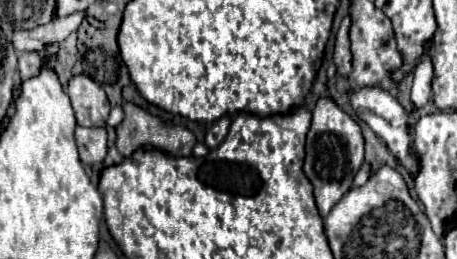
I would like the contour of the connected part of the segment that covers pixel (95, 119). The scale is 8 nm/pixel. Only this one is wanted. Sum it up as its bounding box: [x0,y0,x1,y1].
[66,76,110,126]

